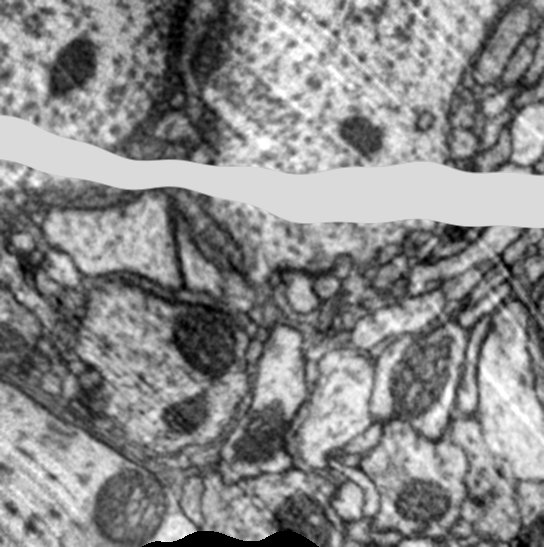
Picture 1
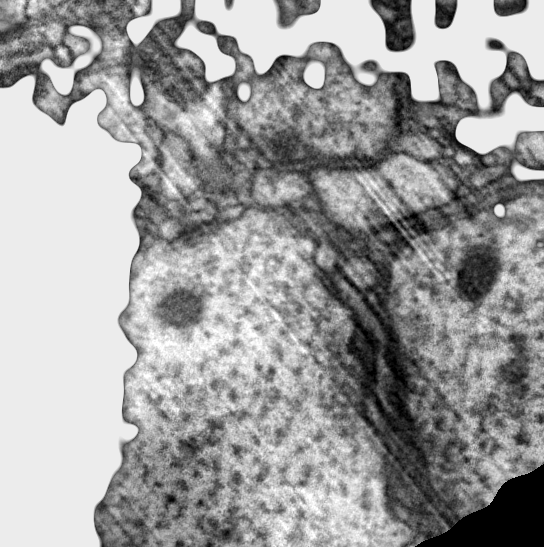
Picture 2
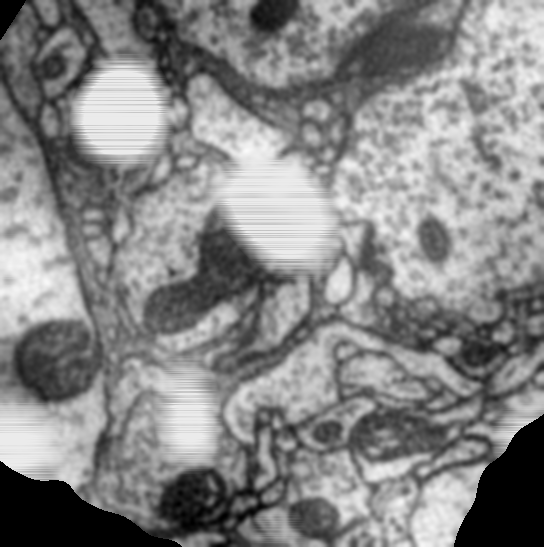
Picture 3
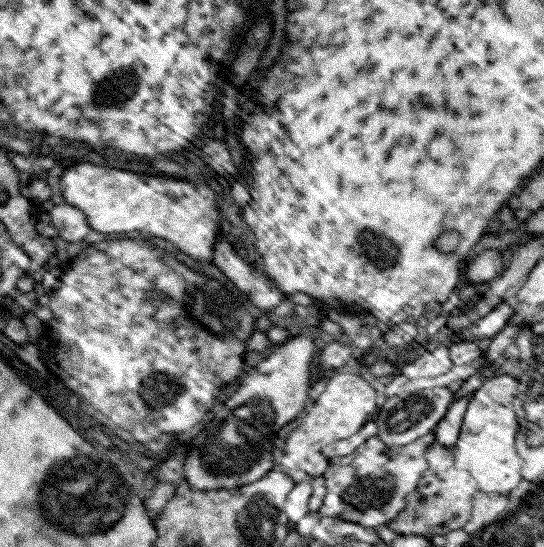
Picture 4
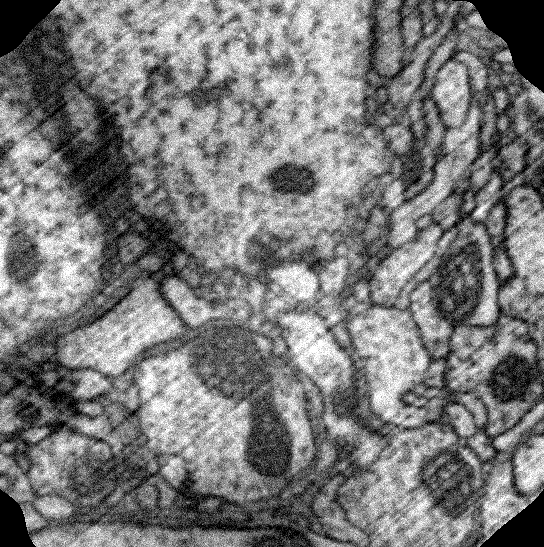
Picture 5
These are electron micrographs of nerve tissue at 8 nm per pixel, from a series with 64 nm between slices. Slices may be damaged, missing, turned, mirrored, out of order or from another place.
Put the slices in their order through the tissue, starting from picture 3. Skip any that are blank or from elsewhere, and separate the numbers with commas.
3, 5, 1, 4, 2

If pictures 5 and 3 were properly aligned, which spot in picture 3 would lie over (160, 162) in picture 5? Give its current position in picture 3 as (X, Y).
(407, 114)

